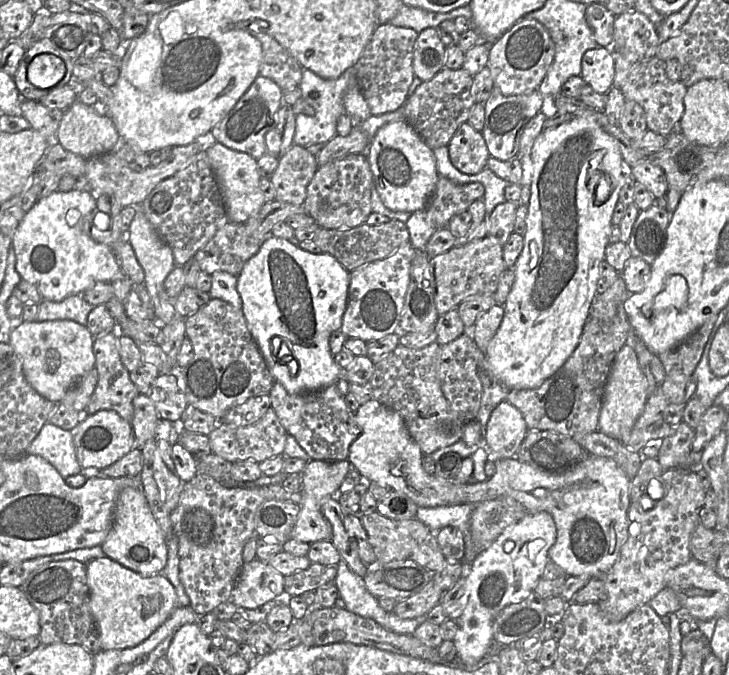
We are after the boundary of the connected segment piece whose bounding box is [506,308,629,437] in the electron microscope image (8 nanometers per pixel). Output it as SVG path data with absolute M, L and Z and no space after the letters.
M621 308L613 320L600 320L589 315L579 343L566 362L543 383L532 389L509 389L506 401L516 407L529 430L551 430L565 435L585 434L598 431L603 390L611 365L620 349L626 344L629 333L627 317Z

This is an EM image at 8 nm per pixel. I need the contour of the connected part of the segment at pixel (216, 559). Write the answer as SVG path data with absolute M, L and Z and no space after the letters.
M202 473L185 482L170 520L178 539L179 579L189 597L190 607L200 616L211 612L222 602L230 601L231 591L244 564L244 545L255 534L255 515L265 501L260 487L225 485Z

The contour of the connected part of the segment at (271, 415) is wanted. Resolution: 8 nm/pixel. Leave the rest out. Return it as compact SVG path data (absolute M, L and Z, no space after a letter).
M270 407L263 417L250 425L236 426L218 422L208 436L212 452L231 463L244 460L254 460L260 463L267 458L283 455L287 435L288 433L279 421L274 409Z

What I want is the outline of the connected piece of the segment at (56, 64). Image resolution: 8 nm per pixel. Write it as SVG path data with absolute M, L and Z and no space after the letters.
M41 54L29 63L27 78L35 87L50 91L59 86L65 73L66 64L61 58Z

